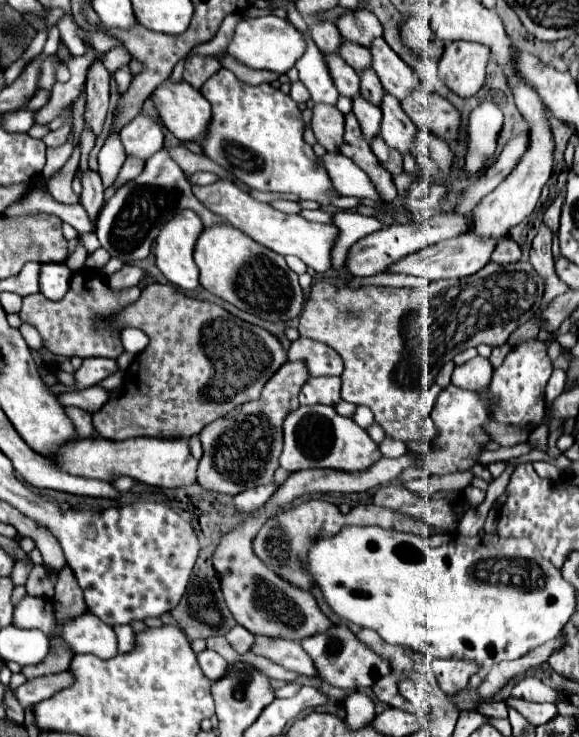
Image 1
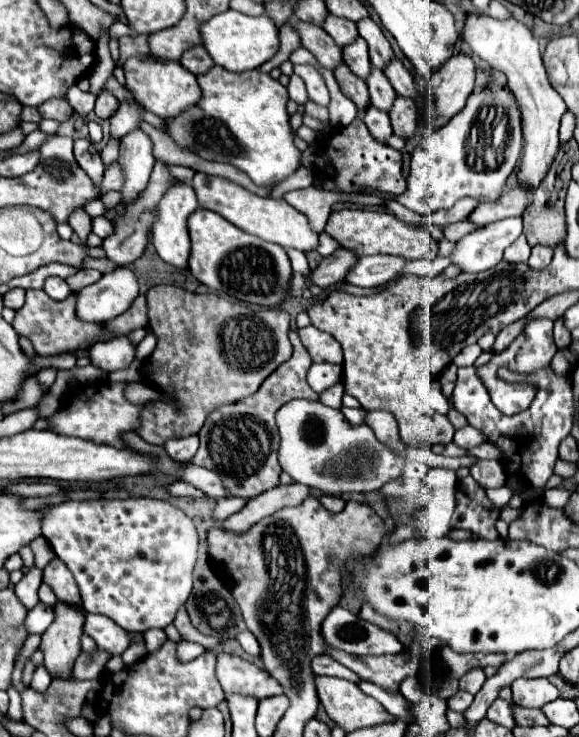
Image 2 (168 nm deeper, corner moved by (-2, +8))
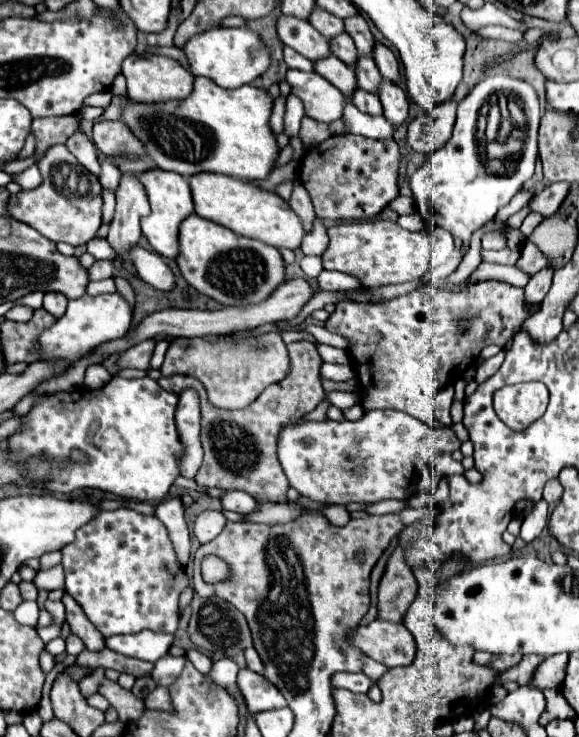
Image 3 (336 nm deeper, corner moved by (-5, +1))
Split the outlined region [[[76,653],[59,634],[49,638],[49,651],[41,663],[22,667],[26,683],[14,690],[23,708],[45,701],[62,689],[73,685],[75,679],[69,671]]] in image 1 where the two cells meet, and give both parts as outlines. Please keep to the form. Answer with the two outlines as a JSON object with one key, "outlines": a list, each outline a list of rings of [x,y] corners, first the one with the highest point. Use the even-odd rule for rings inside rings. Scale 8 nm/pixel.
{"outlines":[[[[59,634],[49,638],[49,651],[41,663],[22,667],[22,674],[27,679],[37,676],[57,674],[69,670],[76,653],[69,647]]],[[[69,670],[57,674],[37,676],[35,679],[28,679],[26,683],[14,690],[14,695],[23,708],[36,705],[45,701],[62,689],[73,685],[75,679]]]]}

